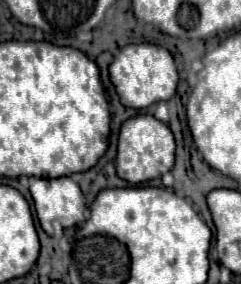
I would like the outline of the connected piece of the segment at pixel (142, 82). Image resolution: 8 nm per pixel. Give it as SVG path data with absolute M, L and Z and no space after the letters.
M128 44L124 46L112 60L110 64L110 82L114 84L120 102L124 106L130 108L148 108L154 102L160 100L170 100L176 92L178 86L178 72L176 72L176 64L174 58L170 56L170 52L162 46L154 46L154 44Z

